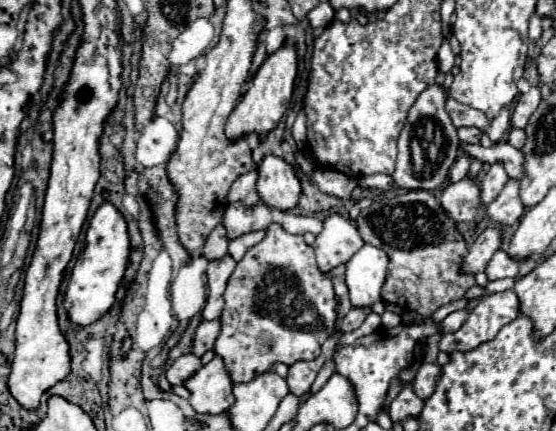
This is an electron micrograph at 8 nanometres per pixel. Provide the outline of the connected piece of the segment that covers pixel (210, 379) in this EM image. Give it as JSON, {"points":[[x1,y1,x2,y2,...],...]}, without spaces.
{"points":[[214,356,214,360,204,364,192,378,188,378,188,382,184,382,184,386,190,390,192,394,190,404,198,414,220,414,220,412,226,412,236,402,232,394,232,388,234,388,232,376,224,364,224,358,220,356]]}

